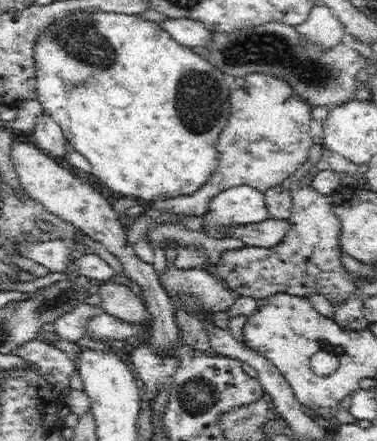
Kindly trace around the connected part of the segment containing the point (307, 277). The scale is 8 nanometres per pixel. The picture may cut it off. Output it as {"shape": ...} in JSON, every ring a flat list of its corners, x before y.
{"shape":[[300,184,291,189,290,194,290,228,280,245,273,248,246,246,221,252,215,266,226,286,243,297,253,297,258,301,275,293,299,297,320,293,331,305,335,305,344,302,346,297,355,294,359,296,361,293,354,278,341,259,341,224,332,210,334,201,330,196,317,192,311,185]]}

